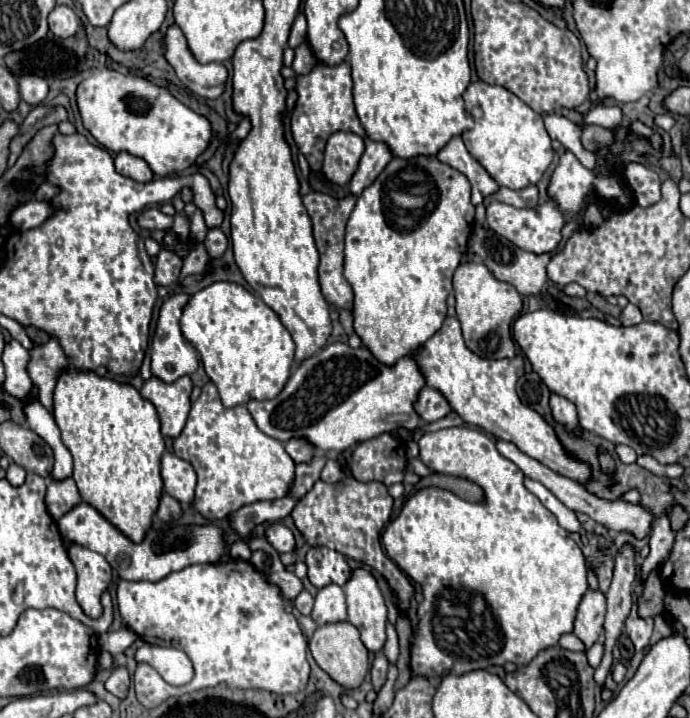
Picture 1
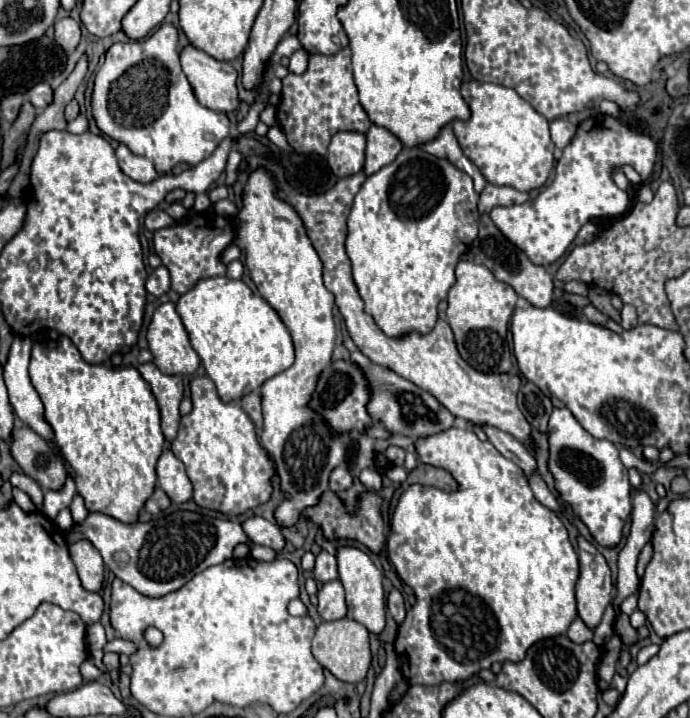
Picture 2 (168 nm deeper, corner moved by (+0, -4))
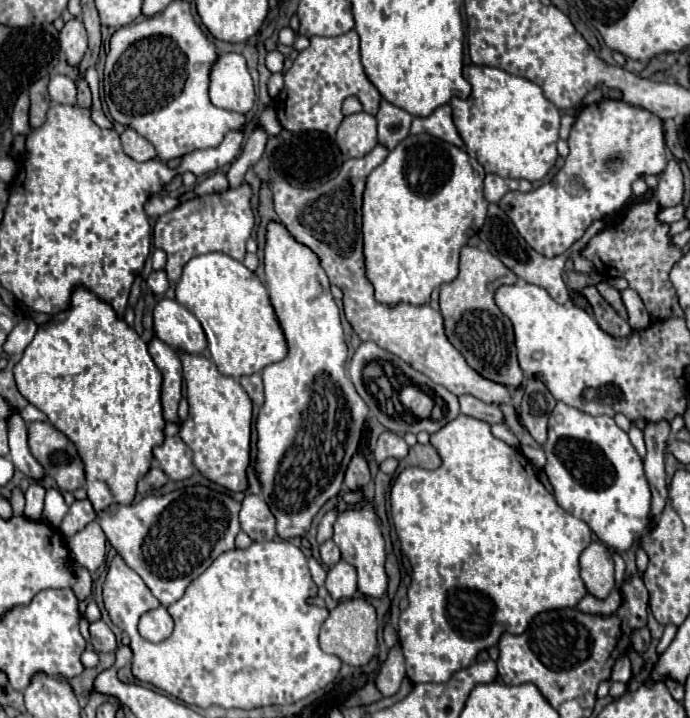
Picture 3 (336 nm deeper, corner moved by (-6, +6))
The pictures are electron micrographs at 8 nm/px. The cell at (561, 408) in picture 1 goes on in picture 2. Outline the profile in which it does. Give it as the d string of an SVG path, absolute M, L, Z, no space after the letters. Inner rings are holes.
M558 407L550 415L550 461L548 467L554 473L556 487L562 499L572 505L572 511L588 525L590 533L600 545L616 545L622 537L622 525L632 511L628 469L618 457L614 443L592 437L568 411Z

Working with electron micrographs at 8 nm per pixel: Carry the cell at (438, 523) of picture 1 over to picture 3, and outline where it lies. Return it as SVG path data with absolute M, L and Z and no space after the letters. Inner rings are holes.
M458 415L454 421L444 425L438 433L430 435L430 445L438 451L442 465L434 471L426 471L420 467L406 467L393 481L392 493L390 493L392 521L396 527L396 535L400 539L400 549L412 565L412 581L408 587L410 605L406 611L400 613L400 619L398 619L398 639L404 649L404 657L406 657L406 675L412 683L444 683L452 677L452 673L474 663L474 657L482 649L496 645L502 633L506 633L506 631L514 633L514 635L524 633L524 629L528 627L528 621L532 621L532 617L536 613L542 613L544 609L564 609L568 605L576 607L580 597L584 597L584 593L586 593L584 581L580 579L578 557L592 543L590 527L584 521L580 521L580 519L572 517L570 513L566 513L564 509L560 509L554 495L550 491L546 491L546 487L536 477L532 463L518 449L496 439L486 421Z

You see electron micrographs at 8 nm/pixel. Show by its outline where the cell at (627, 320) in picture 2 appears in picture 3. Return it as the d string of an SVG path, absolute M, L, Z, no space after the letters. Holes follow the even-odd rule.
M624 289L622 291L622 301L626 305L626 311L628 311L628 321L630 321L630 327L634 331L642 331L642 329L648 329L652 325L652 319L640 299L640 295L634 291L634 289Z

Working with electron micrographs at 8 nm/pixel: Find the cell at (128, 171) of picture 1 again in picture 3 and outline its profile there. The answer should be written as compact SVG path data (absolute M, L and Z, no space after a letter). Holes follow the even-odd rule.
M126 127L124 133L120 135L122 139L122 147L124 147L124 153L128 153L132 159L136 161L150 161L156 157L156 151L154 151L154 145L144 139L142 135L138 135L134 129Z

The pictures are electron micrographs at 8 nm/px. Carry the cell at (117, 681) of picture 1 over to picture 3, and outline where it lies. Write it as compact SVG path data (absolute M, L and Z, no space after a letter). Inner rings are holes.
M102 619L90 623L90 645L98 653L112 653L112 651L116 651L116 645L118 645L116 637L114 637L114 633L108 629L108 625Z

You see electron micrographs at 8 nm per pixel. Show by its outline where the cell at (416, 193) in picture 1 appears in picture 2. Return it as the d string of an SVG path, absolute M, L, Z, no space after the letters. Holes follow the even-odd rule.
M404 147L400 155L378 173L370 175L358 191L348 215L346 253L352 261L352 277L364 301L364 311L388 337L404 337L412 331L430 333L438 321L438 303L454 285L454 267L478 235L478 195L472 179L446 159L426 155L424 149Z

